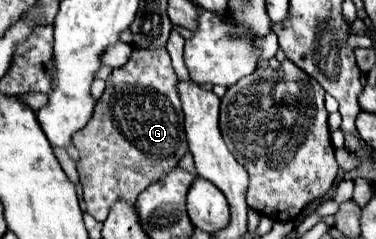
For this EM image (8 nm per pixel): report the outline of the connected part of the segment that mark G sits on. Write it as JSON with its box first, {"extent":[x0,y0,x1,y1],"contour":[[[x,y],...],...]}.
{"extent":[73,46,189,222],"contour":[[[163,46],[133,50],[129,62],[121,68],[115,68],[113,74],[107,78],[107,88],[103,96],[97,100],[91,122],[79,132],[75,132],[75,140],[73,140],[81,158],[77,170],[83,186],[83,198],[87,204],[87,212],[95,220],[105,222],[111,204],[115,204],[117,200],[125,200],[133,204],[149,184],[153,184],[155,180],[177,168],[177,162],[189,150],[185,126],[183,126],[185,116],[181,110],[177,82],[179,80],[171,68],[171,58]]]}

